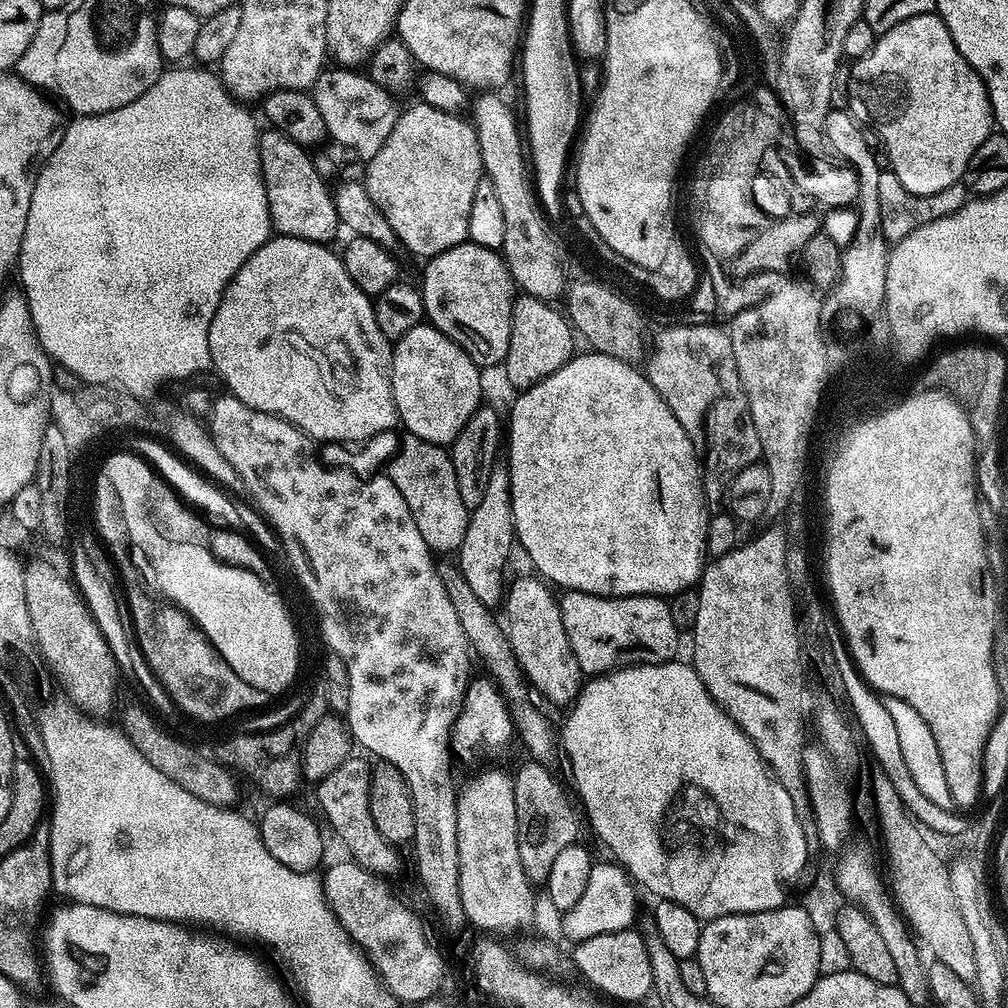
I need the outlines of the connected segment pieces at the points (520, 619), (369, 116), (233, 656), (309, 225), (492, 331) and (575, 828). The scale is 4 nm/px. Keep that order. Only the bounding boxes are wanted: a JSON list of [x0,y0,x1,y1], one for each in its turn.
[[507,576,586,709],[310,66,397,162],[136,528,300,694],[260,130,338,244],[424,242,514,370],[514,759,580,886]]

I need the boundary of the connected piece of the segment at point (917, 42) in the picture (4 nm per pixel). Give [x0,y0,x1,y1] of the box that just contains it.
[849,12,994,196]

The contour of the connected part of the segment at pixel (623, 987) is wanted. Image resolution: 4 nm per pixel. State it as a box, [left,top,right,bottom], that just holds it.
[572,928,653,1000]

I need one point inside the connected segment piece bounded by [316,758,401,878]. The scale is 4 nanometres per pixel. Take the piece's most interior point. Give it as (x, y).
(343, 794)

